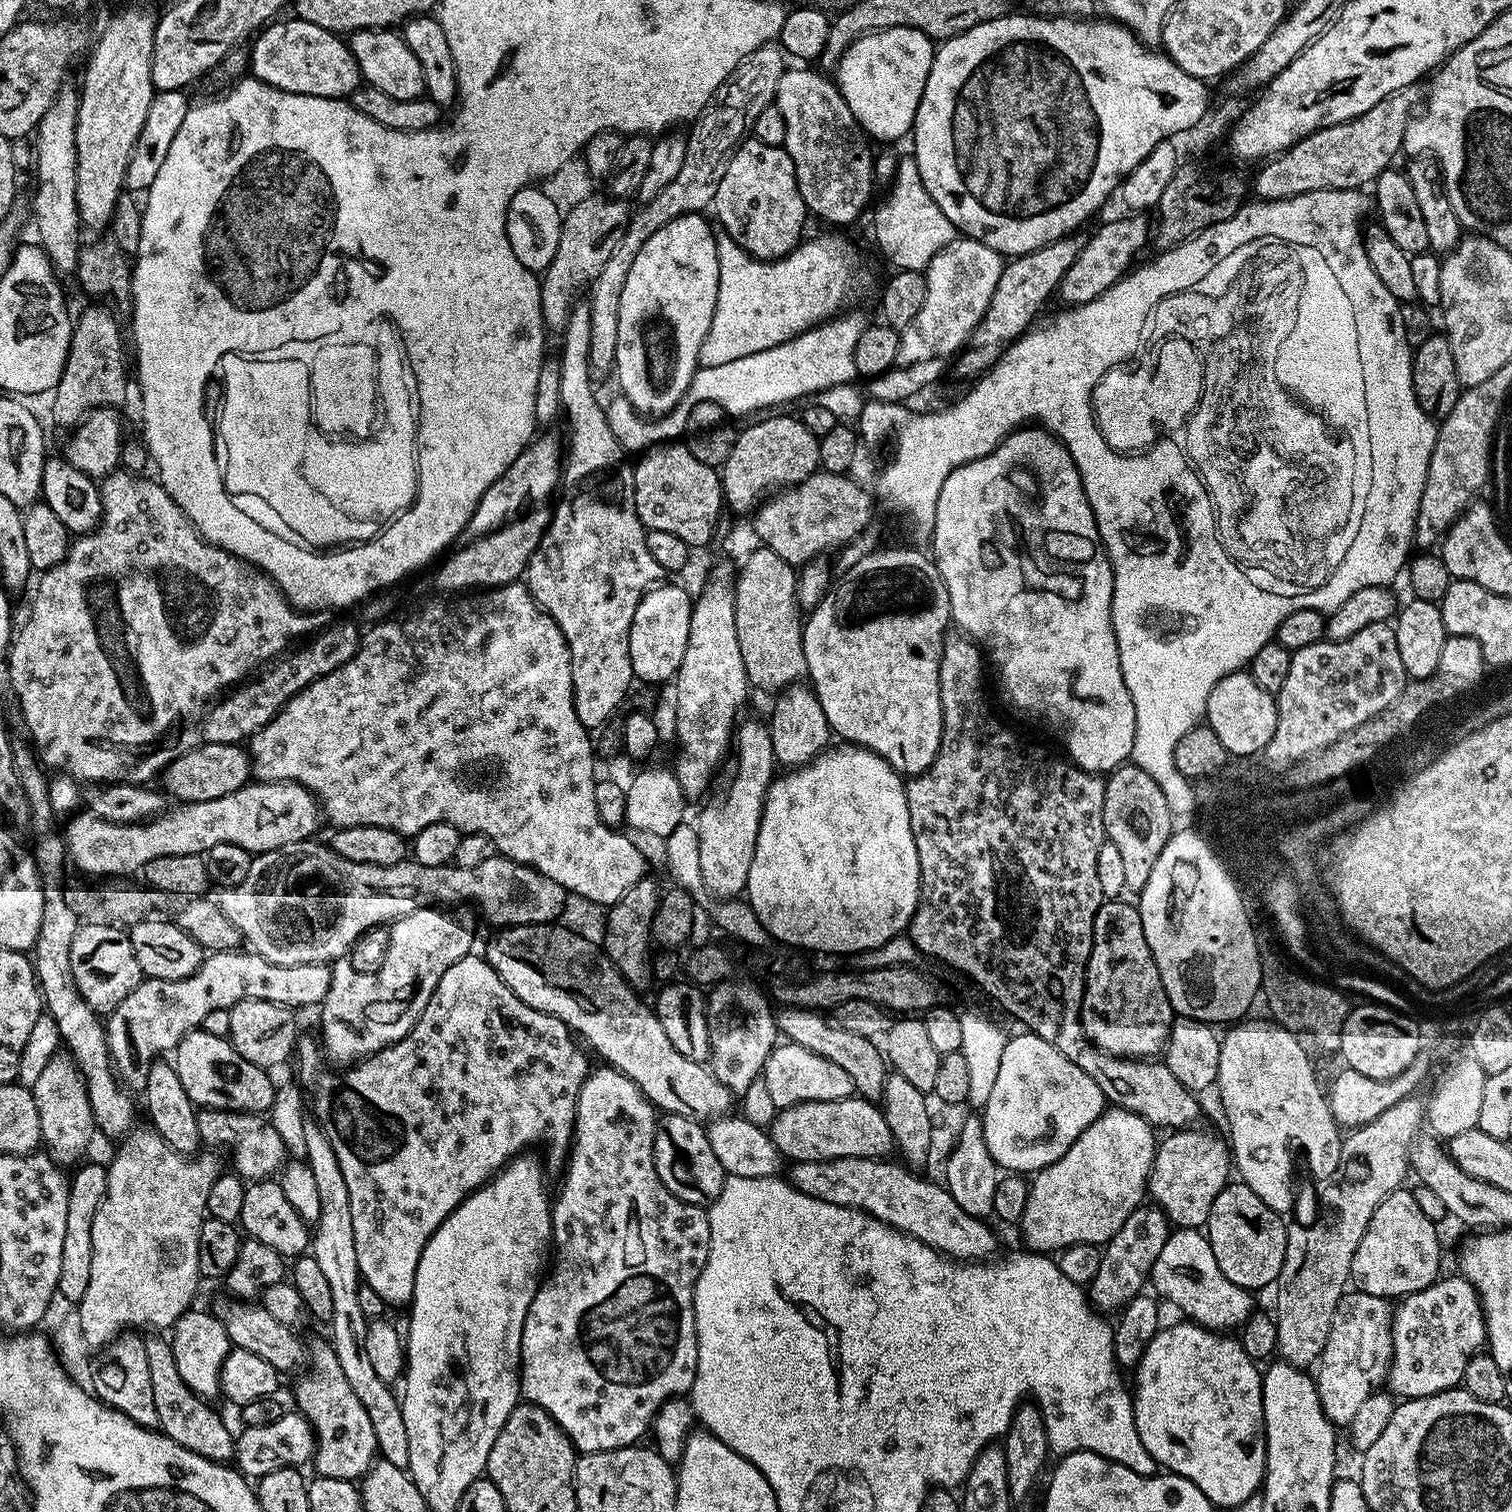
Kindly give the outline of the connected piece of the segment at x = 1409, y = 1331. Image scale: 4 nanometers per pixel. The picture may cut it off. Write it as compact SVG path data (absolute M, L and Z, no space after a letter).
M1445 1275L1426 1286L1426 1290L1405 1296L1395 1305L1392 1314L1392 1365L1388 1367L1386 1381L1389 1393L1411 1398L1433 1396L1457 1387L1464 1379L1470 1358L1485 1347L1486 1327L1480 1296L1469 1280L1463 1275L1455 1275Z

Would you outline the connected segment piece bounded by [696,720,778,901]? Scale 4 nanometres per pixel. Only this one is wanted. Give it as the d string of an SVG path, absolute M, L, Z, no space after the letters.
M743 721L734 738L738 754L736 772L724 790L705 799L696 819L702 880L711 897L719 901L737 899L747 889L765 798L778 768L771 729L765 723Z

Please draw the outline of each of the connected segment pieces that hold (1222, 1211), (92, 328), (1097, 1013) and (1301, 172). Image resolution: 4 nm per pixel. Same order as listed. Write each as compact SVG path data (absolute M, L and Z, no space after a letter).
M1229 1182L1220 1191L1210 1206L1206 1235L1219 1269L1230 1282L1245 1290L1275 1285L1286 1258L1289 1225L1284 1220L1243 1182Z
M92 302L89 308L84 308L74 320L74 327L72 329L72 337L70 338L70 350L68 351L68 357L66 358L66 362L64 363L64 369L62 370L62 374L60 375L60 381L56 383L56 387L54 391L51 393L50 399L52 399L52 420L56 424L61 424L65 430L71 430L76 427L77 424L80 423L81 420L84 419L88 413L92 412L96 408L116 408L120 406L120 403L123 402L124 399L128 396L128 380L130 384L130 368L124 365L124 340L126 344L126 336L120 333L120 324L116 319L118 319L117 313L113 311L111 307L107 303L104 302Z
M1105 899L1094 918L1088 977L1084 980L1084 997L1080 1011L1084 1037L1098 1050L1115 1056L1126 1056L1133 1060L1156 1058L1168 1045L1173 1019L1172 1003L1162 986L1154 954L1150 954L1150 945L1146 943L1146 933L1142 930L1139 907L1135 903L1127 904L1124 900Z
M1413 86L1386 94L1386 98L1374 102L1366 114L1311 132L1306 138L1295 140L1280 155L1265 159L1252 180L1255 199L1285 200L1314 190L1360 190L1365 187L1363 184L1371 185L1393 167L1392 159L1401 155L1406 126L1413 120L1422 100L1418 89Z

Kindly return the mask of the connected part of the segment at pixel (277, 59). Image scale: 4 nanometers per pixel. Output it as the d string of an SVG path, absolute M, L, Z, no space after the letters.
M299 18L284 19L269 23L255 37L252 56L250 52L251 75L278 90L294 94L310 94L331 100L351 97L352 91L361 87L362 77L347 43L337 33L314 26L314 22Z

